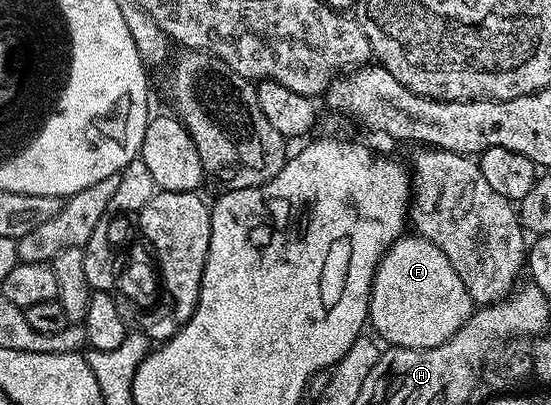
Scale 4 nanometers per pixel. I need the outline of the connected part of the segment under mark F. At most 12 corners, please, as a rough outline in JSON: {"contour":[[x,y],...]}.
{"contour":[[404,236],[371,280],[388,347],[437,348],[471,313],[437,244]]}

